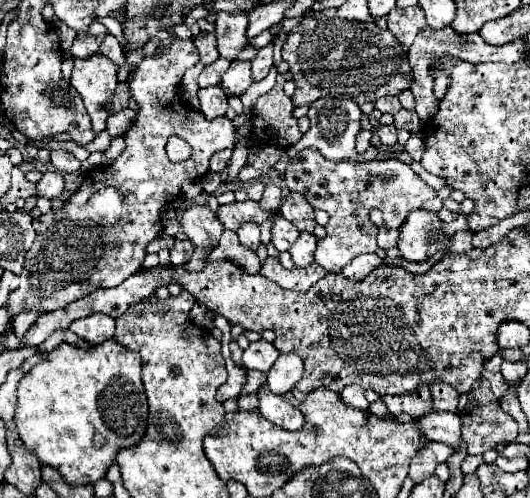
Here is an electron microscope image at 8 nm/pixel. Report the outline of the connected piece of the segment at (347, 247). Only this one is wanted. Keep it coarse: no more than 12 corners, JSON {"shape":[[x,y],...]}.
{"shape":[[299,151],[290,191],[329,213],[315,263],[341,273],[435,199],[407,163]]}

